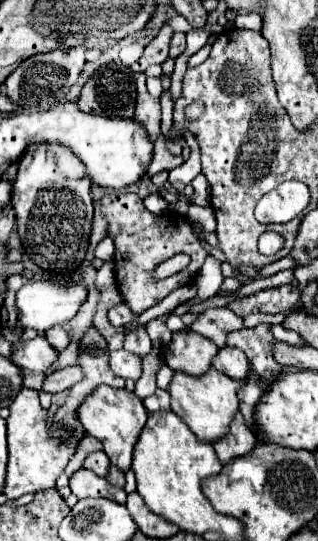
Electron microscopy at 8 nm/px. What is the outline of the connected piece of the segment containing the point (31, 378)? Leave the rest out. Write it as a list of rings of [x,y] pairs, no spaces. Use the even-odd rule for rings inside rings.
[[[22,371],[22,379],[24,379],[24,387],[28,387],[28,389],[34,389],[34,391],[40,391],[42,389],[42,381],[44,381],[44,375],[42,373]]]

